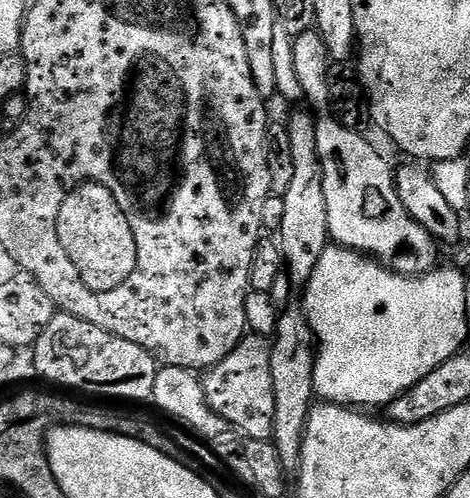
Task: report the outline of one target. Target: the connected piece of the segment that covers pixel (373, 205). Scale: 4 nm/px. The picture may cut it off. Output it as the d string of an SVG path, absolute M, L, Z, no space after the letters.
M315 30L295 36L293 42L294 69L305 102L316 115L315 137L326 189L329 240L335 246L359 251L399 275L424 275L433 270L441 248L437 239L413 221L398 202L393 168L388 168L387 161L363 139L360 131L346 129L331 114L327 80L330 60L325 43Z

